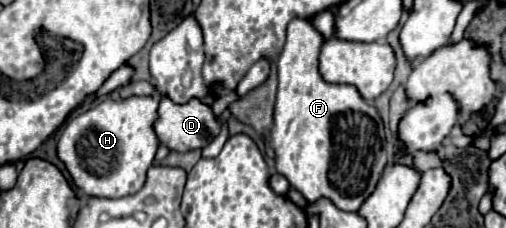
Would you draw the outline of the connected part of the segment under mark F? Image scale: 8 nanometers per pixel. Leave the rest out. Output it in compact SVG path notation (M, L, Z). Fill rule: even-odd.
M294 18L288 24L286 44L278 56L278 94L274 108L274 126L270 134L272 148L276 152L276 172L286 176L288 182L300 190L308 202L324 196L330 198L340 210L356 212L358 206L372 194L382 168L388 162L384 124L378 110L362 100L354 86L330 84L320 76L318 54L322 44L324 36L316 30L312 18Z

